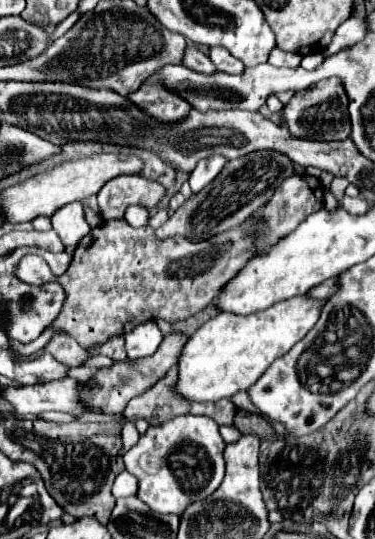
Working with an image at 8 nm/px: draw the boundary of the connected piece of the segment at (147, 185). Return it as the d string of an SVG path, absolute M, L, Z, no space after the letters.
M121 175L105 183L97 195L99 211L103 219L123 219L127 207L143 205L153 209L165 197L167 189L153 179L141 175Z

